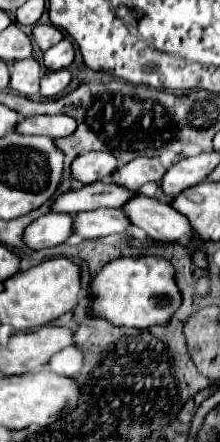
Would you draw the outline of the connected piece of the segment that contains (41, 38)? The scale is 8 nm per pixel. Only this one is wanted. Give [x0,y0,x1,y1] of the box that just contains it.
[33,24,63,52]

